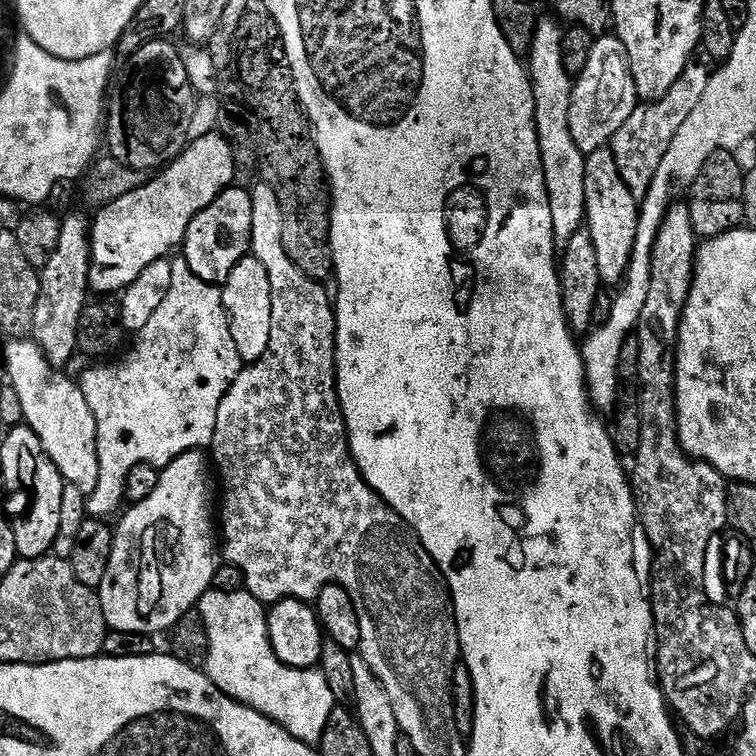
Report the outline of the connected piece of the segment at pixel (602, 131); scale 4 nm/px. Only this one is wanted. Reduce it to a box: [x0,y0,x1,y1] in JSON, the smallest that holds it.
[570,34,638,154]

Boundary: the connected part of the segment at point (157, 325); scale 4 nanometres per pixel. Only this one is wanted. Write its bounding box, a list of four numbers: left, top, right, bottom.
[78,258,242,518]

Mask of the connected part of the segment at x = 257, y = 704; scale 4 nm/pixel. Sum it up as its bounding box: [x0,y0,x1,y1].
[198,590,338,745]

